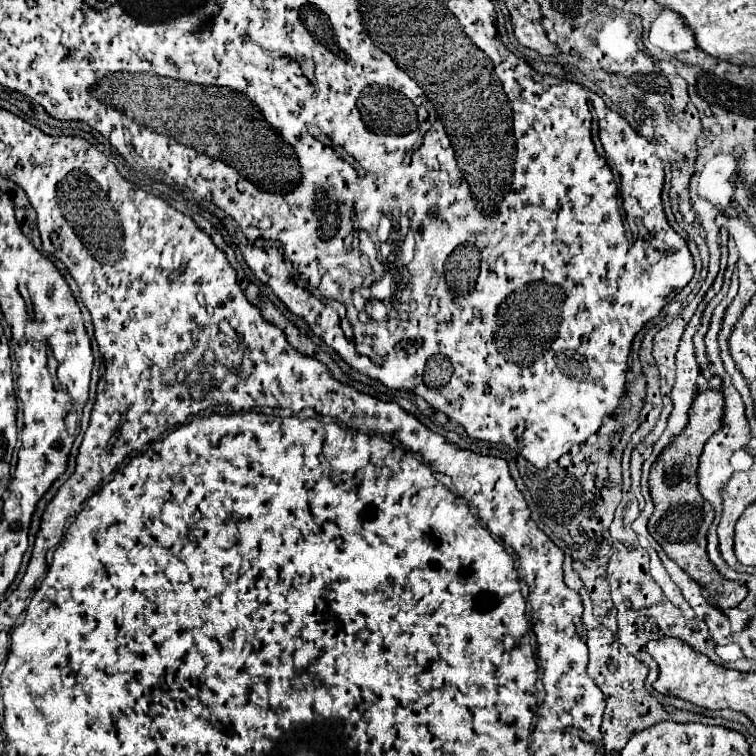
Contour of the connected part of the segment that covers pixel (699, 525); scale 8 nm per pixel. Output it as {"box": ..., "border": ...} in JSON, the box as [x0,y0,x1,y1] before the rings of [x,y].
{"box":[647,389,747,609],"border":[[[709,389],[705,393],[699,393],[693,399],[693,405],[689,411],[689,423],[685,431],[681,431],[673,439],[673,443],[665,447],[657,463],[651,467],[649,491],[655,503],[655,511],[647,527],[649,527],[651,537],[665,549],[665,553],[677,565],[681,565],[691,575],[691,579],[695,579],[703,589],[707,589],[713,595],[713,601],[717,603],[717,607],[729,609],[729,607],[737,607],[747,597],[747,589],[739,583],[733,583],[721,577],[707,557],[705,533],[713,521],[713,509],[709,503],[705,503],[705,499],[701,499],[697,491],[697,473],[695,473],[699,455],[707,439],[721,427],[721,417],[723,417],[723,393],[721,391]]]}

